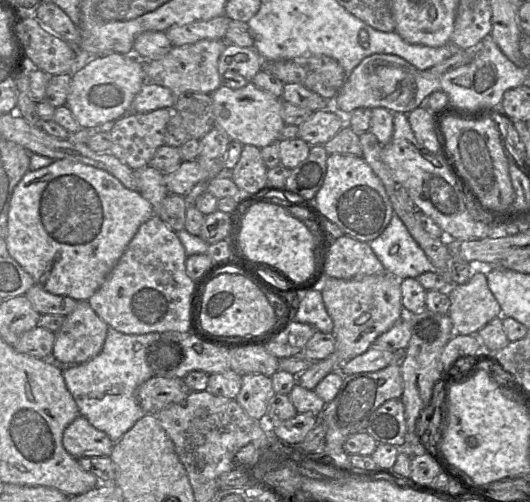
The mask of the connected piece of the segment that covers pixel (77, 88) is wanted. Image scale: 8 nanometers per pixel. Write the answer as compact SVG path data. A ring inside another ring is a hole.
M111 53L90 61L72 74L66 106L82 128L109 131L109 125L130 112L130 106L144 83L141 58L135 54Z

